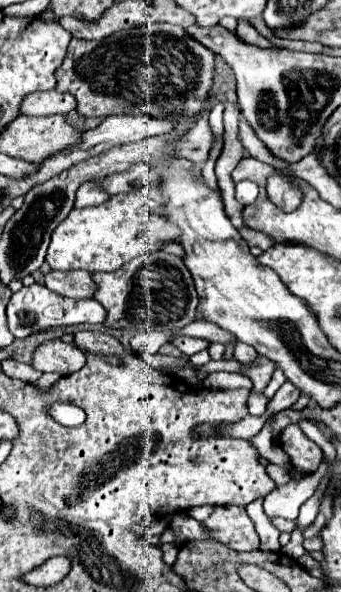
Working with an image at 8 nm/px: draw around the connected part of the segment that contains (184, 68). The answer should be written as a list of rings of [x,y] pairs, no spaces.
[[[148,25],[132,31],[120,31],[106,41],[70,41],[68,53],[62,65],[56,69],[56,89],[72,93],[78,101],[78,113],[84,117],[108,117],[108,115],[152,115],[158,119],[170,119],[178,123],[176,135],[182,135],[196,123],[196,115],[206,103],[214,77],[214,55],[188,37],[178,25]]]

